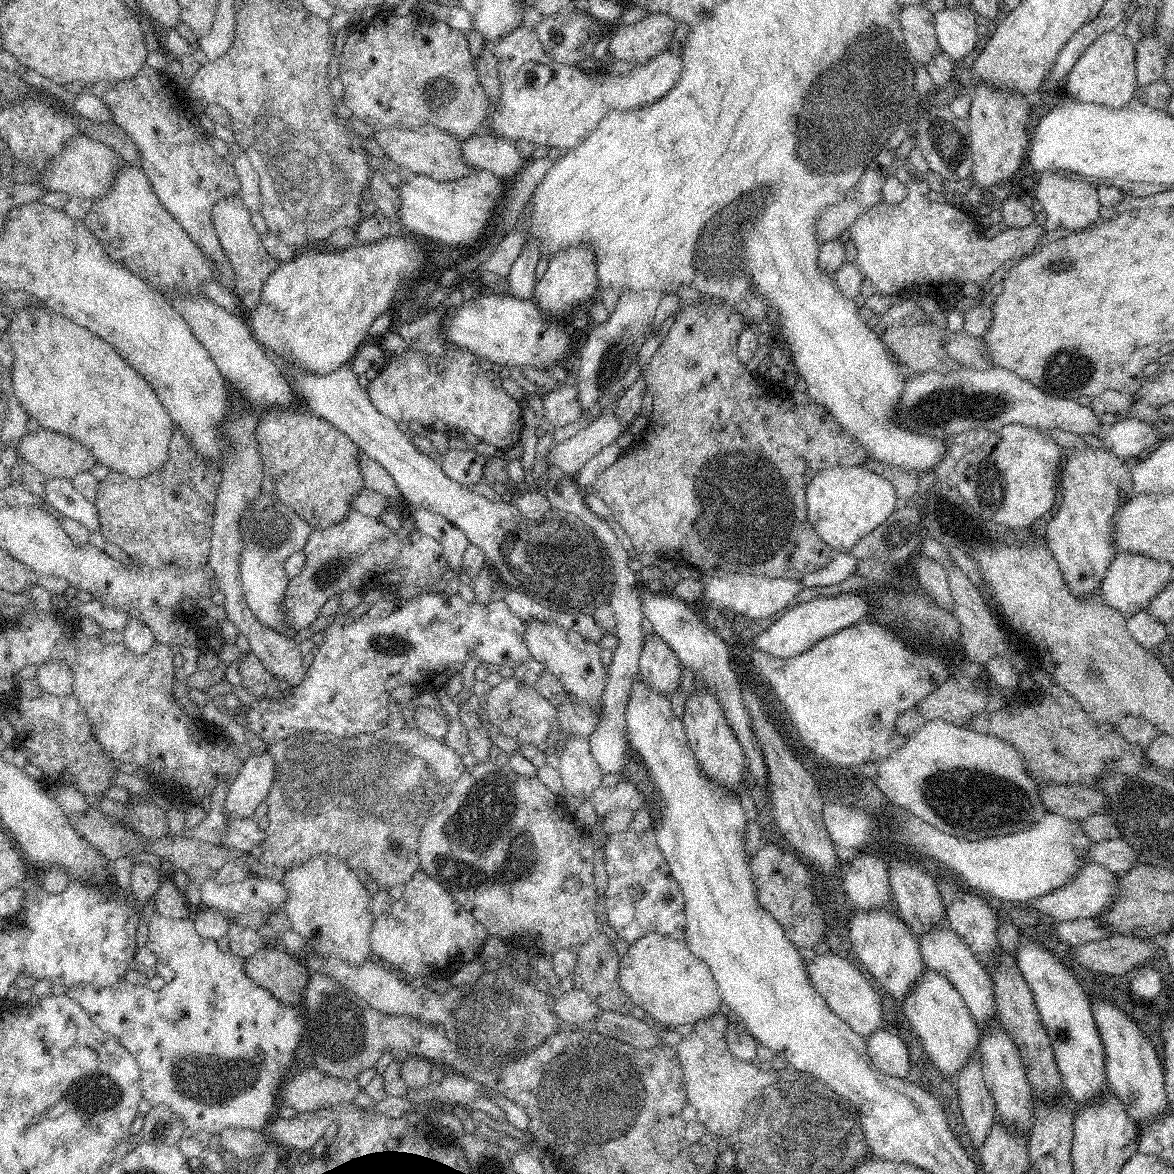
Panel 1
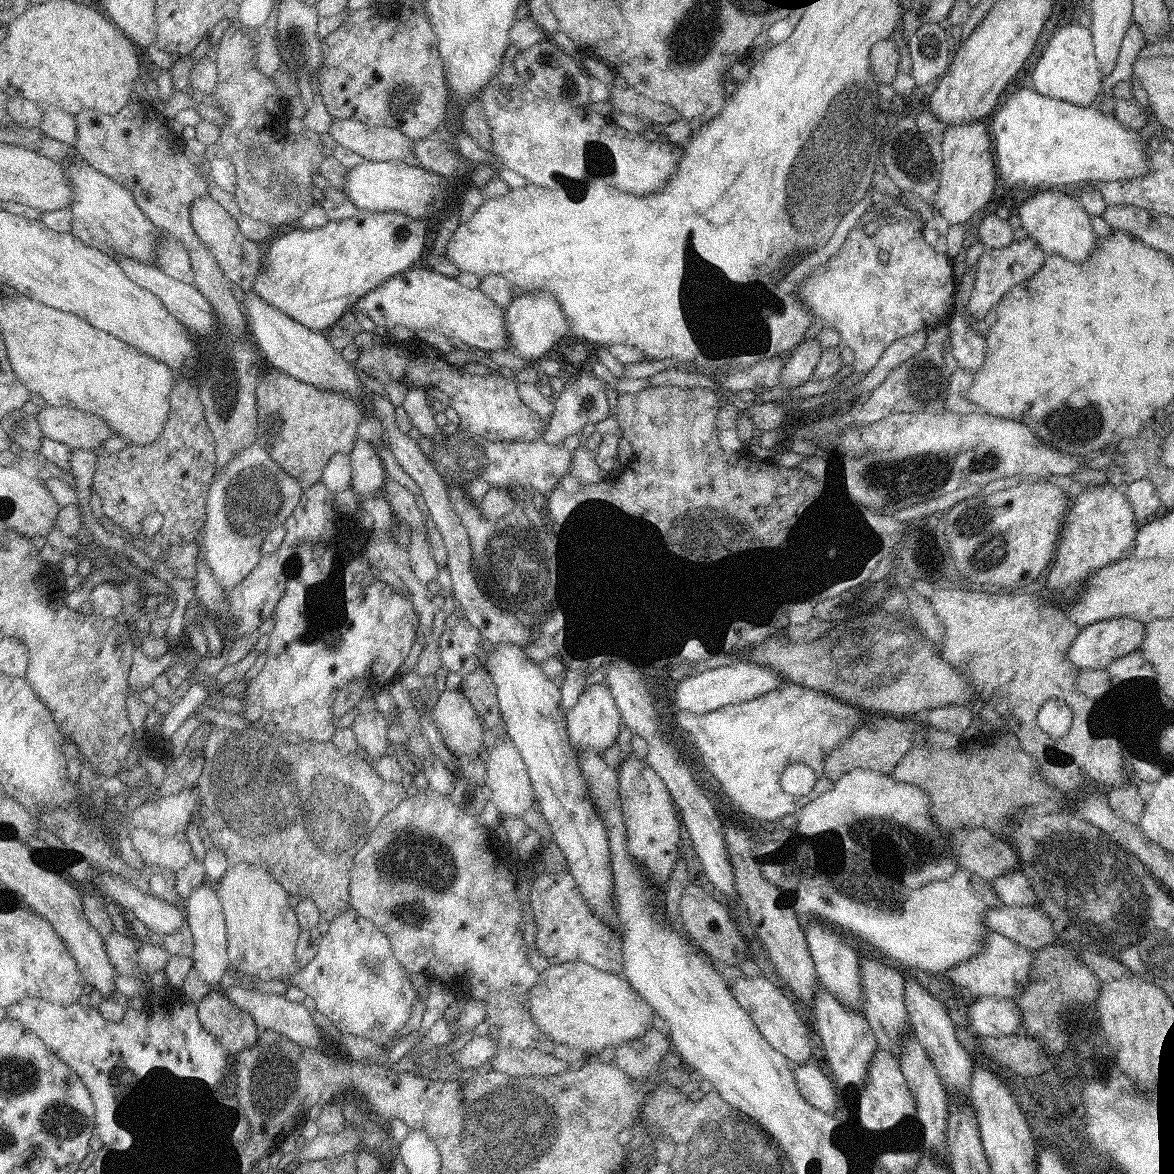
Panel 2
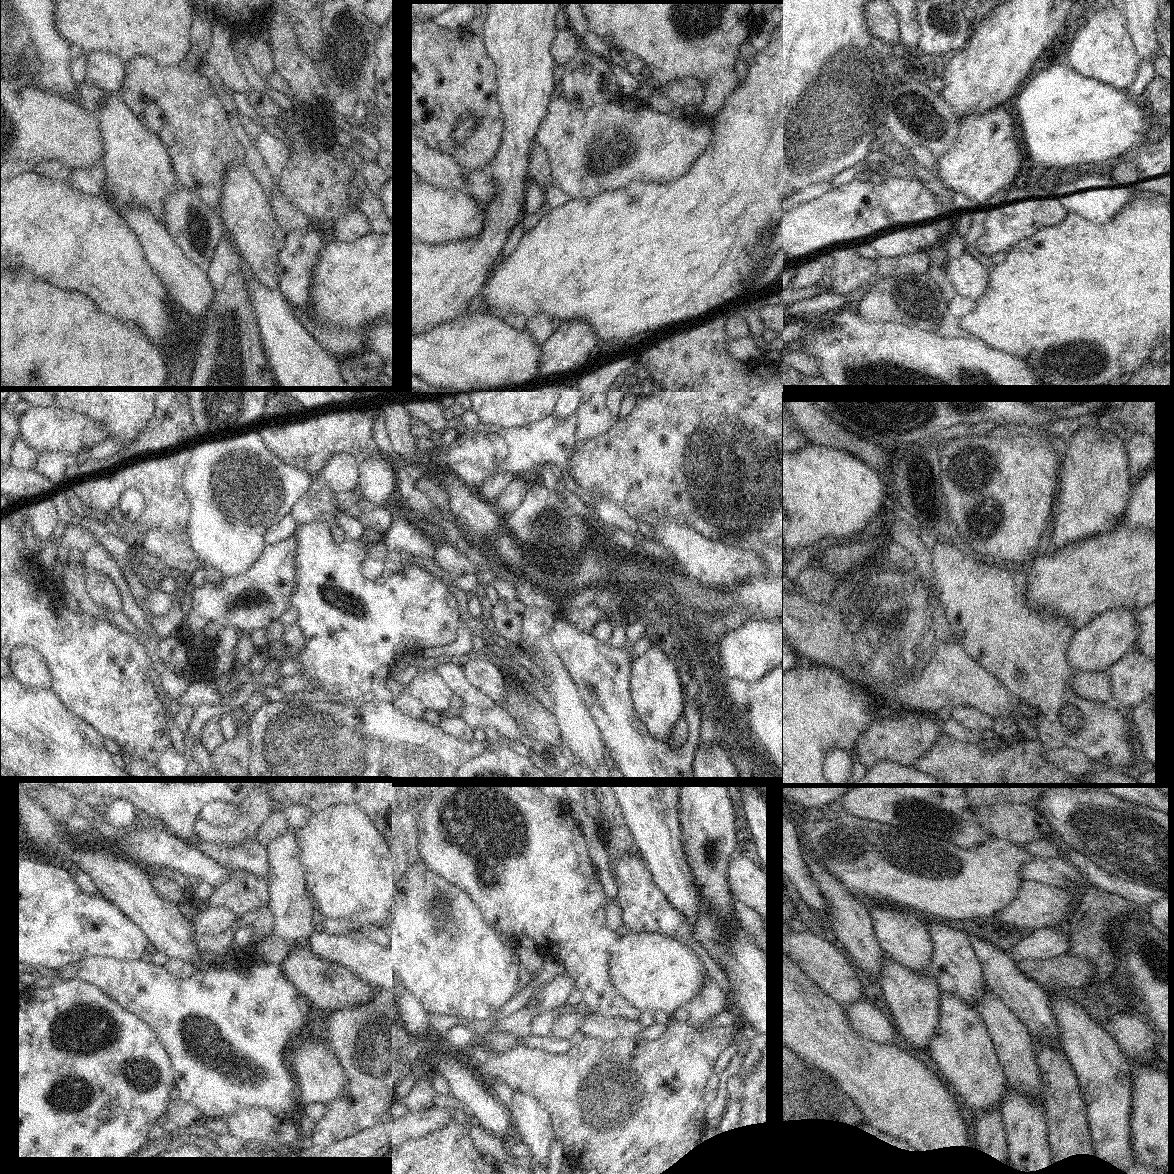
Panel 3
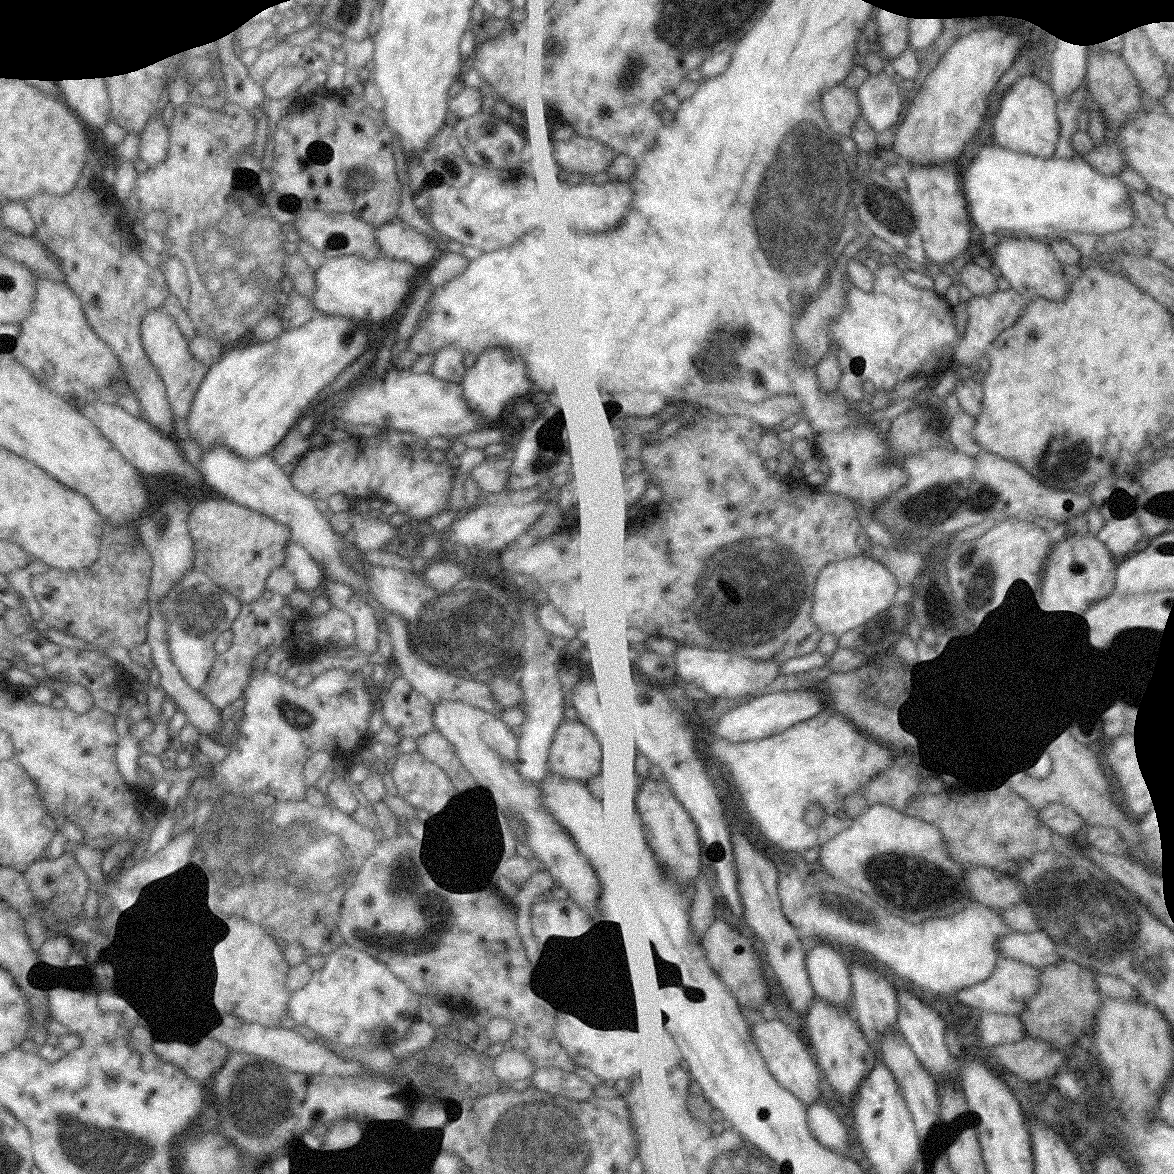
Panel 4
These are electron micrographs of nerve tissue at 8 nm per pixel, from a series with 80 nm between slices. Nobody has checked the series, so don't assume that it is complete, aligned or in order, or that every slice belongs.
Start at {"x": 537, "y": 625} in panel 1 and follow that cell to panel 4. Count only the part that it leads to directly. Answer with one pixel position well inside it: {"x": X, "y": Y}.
{"x": 486, "y": 748}

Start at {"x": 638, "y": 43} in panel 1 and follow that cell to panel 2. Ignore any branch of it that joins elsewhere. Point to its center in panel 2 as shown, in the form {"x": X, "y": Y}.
{"x": 645, "y": 110}

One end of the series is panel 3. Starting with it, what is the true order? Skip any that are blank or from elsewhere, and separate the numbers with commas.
3, 2, 4, 1

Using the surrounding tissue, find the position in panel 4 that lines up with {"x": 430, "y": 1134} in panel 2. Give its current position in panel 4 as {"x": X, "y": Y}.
{"x": 461, "y": 1144}

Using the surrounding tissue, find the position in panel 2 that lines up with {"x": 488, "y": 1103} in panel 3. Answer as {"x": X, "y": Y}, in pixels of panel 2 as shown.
{"x": 380, "y": 1127}

